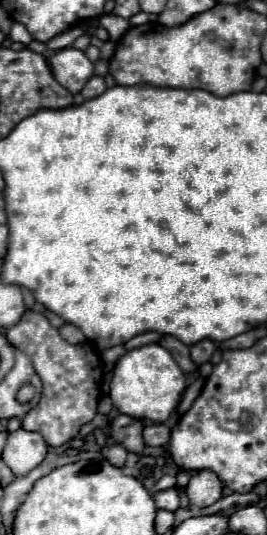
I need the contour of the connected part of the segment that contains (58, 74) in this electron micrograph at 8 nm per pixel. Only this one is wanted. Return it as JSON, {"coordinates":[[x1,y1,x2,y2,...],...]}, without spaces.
{"coordinates":[[72,46,54,52,48,58,48,64,50,64,54,78,64,88,68,88,72,94,80,92,82,86,86,84,86,80,94,74,94,66,86,58,86,54,82,50,72,48]]}

